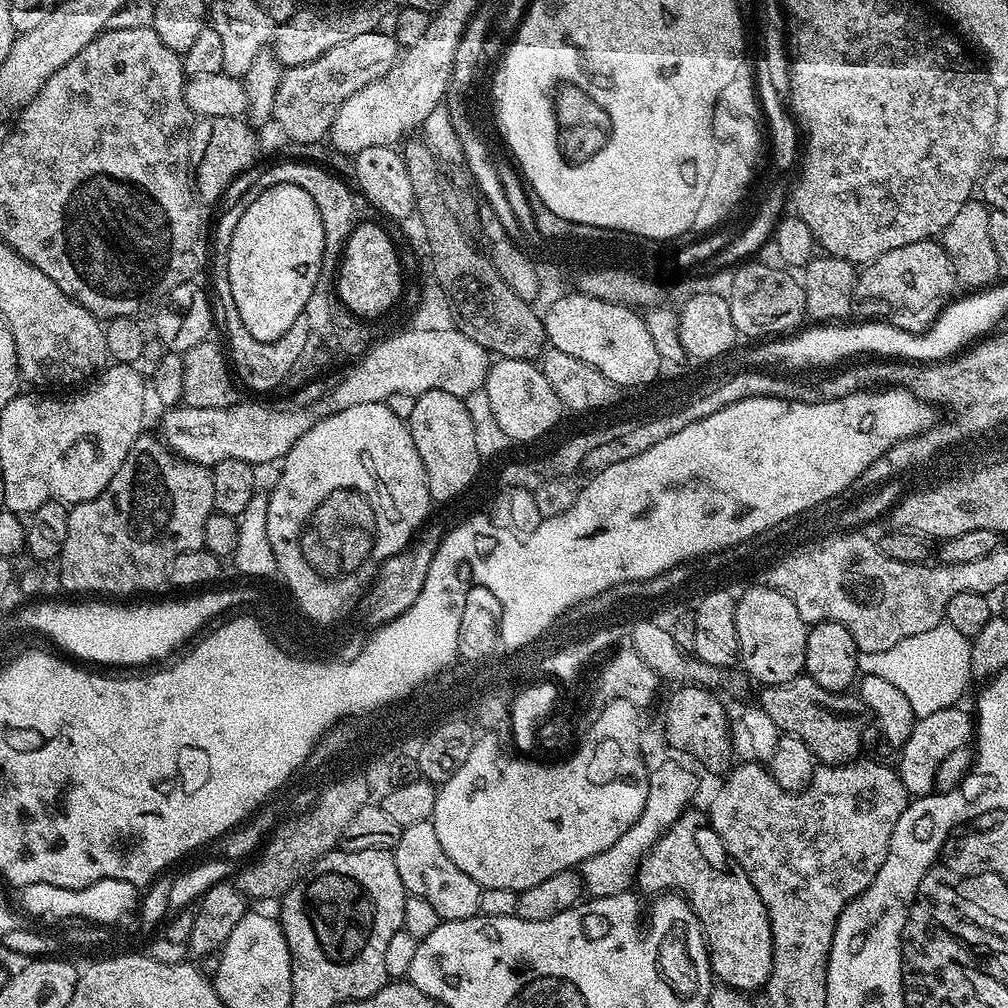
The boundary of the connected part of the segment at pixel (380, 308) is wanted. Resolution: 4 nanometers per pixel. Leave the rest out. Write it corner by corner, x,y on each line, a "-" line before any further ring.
362,220
351,232
337,271
336,296
363,320
386,313
402,292
402,268
389,234
378,224

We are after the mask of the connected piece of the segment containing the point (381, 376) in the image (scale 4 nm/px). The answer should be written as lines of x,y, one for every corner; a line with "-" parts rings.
409,327
407,332
400,332
397,336
388,336
384,341
373,343
372,347
351,365
348,377
327,393
329,413
341,412
350,406
363,404
382,404
388,401
390,394
410,394
417,397
426,390
446,390
446,394
454,394
461,398
468,398
471,392
476,392
488,383
490,354
478,342
470,342
466,334
456,331
455,327
443,331
423,331

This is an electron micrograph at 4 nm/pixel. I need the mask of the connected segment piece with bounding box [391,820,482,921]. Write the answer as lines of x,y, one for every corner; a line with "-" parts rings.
431,820
414,822
414,826
400,829
400,837
391,853
405,893
426,898
426,902
438,910
441,921
465,920
480,915
480,884
474,882
470,874
462,874
462,870
450,862
450,854
442,850
442,842
438,842
438,833
434,831

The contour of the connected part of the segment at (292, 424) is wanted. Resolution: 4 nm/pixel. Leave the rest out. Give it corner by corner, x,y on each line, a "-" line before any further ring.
237,402
228,408
190,408
177,406
163,414
164,421
158,429
165,444
183,460
195,464
214,466
223,460
241,460
253,466
268,464
271,460
283,461
290,449
310,430
314,423
309,409
293,406
287,412
284,408
267,408
264,404
243,404

